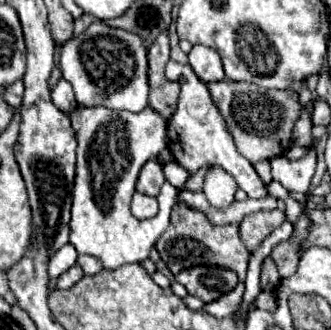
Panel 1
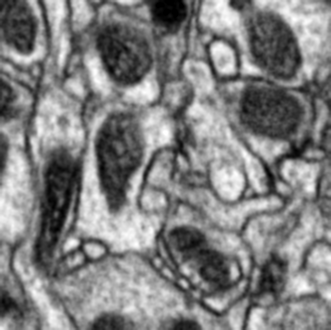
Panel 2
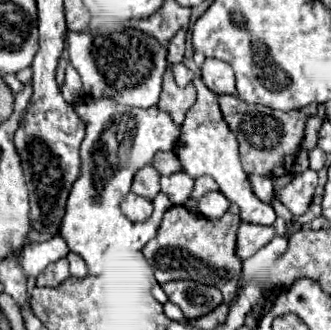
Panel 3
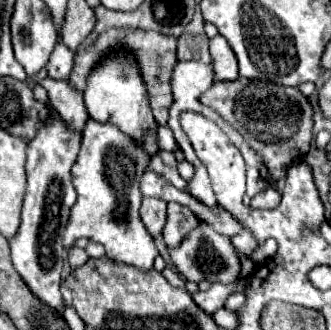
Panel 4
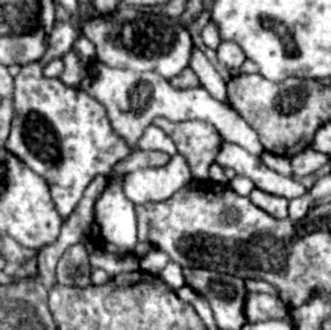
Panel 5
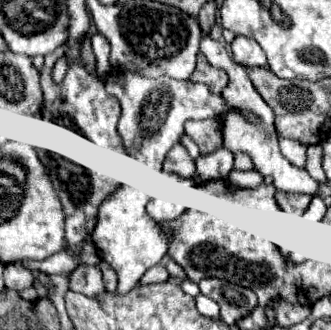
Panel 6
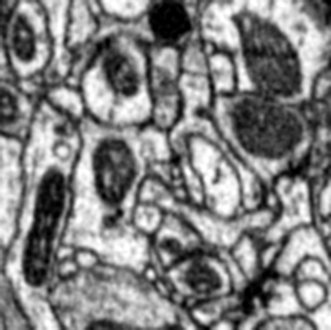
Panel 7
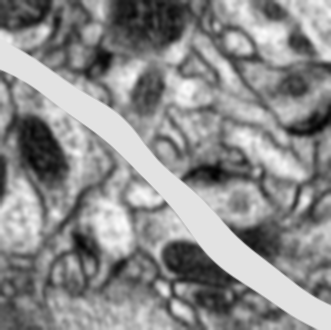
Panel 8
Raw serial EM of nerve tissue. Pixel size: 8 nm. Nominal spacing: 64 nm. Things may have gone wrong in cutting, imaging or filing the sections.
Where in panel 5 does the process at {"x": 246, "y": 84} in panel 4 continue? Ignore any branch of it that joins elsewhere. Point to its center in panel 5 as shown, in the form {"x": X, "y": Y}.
{"x": 286, "y": 114}

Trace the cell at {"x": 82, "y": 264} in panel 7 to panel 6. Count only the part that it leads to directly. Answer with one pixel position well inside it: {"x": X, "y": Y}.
{"x": 110, "y": 277}

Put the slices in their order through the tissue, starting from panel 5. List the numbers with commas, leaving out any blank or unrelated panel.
5, 8, 6, 3, 1, 2, 7, 4

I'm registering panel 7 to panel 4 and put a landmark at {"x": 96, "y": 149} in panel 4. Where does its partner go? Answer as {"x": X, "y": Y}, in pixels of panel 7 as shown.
{"x": 92, "y": 158}

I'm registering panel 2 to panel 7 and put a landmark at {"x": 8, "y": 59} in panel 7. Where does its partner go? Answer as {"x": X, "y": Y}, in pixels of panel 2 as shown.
{"x": 9, "y": 53}

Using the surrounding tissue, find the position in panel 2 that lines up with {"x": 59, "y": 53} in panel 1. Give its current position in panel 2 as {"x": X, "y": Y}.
{"x": 78, "y": 38}

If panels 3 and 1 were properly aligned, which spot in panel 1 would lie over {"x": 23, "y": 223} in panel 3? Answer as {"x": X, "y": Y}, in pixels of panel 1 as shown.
{"x": 31, "y": 232}

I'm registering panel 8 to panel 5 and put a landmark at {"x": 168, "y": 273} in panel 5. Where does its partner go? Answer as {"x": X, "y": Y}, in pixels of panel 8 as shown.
{"x": 159, "y": 287}

